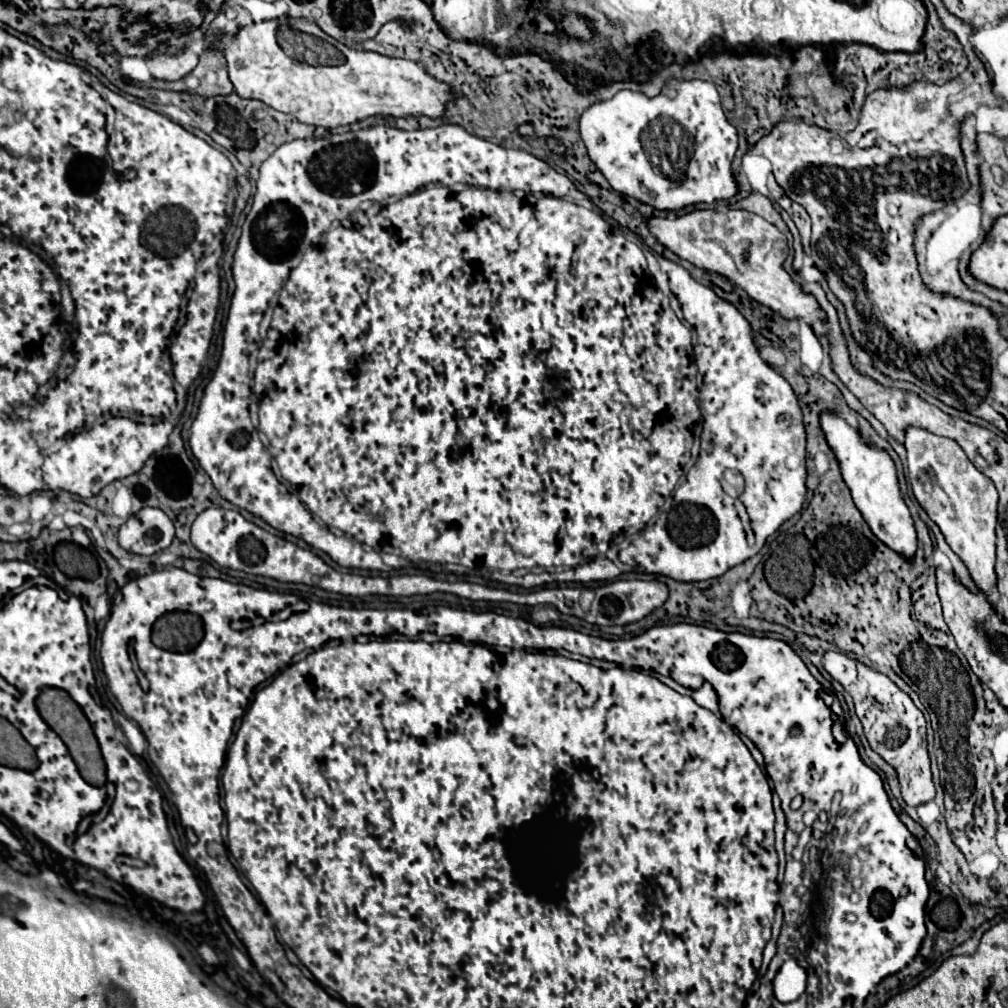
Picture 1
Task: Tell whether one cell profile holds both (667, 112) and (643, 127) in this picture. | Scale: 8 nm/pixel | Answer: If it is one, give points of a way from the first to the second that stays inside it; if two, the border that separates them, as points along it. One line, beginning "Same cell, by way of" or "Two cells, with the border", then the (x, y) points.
Same cell, by way of (653, 108), (641, 112)

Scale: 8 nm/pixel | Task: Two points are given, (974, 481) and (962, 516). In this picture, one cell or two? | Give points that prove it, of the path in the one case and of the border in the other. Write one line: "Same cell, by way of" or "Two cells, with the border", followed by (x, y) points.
Same cell, by way of (963, 498)

